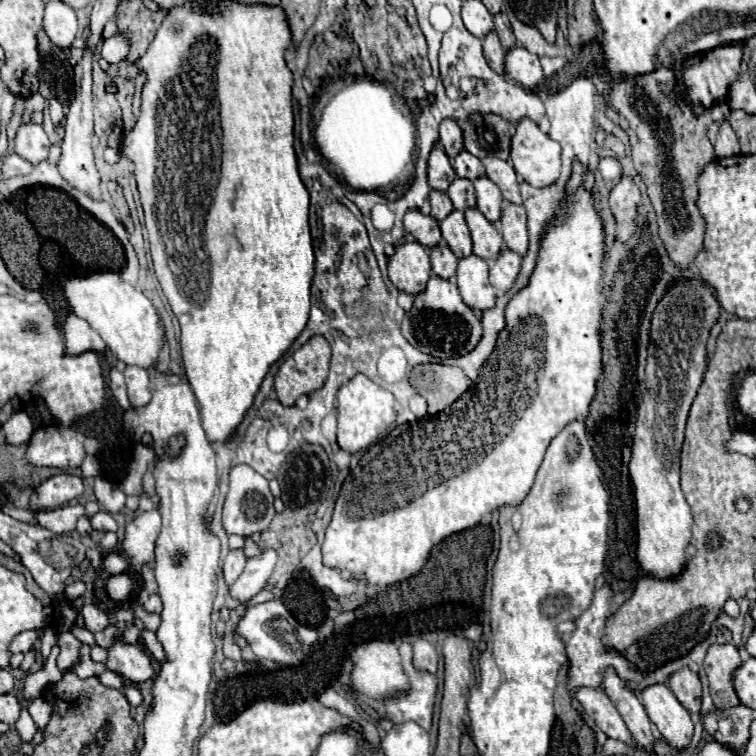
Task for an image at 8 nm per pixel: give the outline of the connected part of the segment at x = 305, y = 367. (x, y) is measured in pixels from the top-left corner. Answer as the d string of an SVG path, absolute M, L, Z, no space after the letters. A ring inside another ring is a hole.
M314 335L280 365L274 379L278 401L292 407L298 397L318 391L328 377L328 365L330 345L322 335Z

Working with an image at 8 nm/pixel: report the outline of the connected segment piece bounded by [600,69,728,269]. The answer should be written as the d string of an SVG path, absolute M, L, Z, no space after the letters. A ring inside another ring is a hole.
M656 69L618 81L606 77L604 81L606 91L600 91L600 95L604 97L606 117L620 125L630 137L634 167L648 187L648 197L658 217L658 235L666 253L674 265L688 269L702 251L706 233L704 217L696 205L698 177L704 167L716 159L706 131L714 119L724 119L728 115L728 107L714 105L700 117L694 117L692 107L684 101L674 71L670 69Z

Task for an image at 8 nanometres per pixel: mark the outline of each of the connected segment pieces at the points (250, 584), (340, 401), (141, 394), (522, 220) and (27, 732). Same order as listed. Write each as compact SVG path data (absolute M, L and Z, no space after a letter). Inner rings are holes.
M266 551L254 559L248 559L242 575L228 587L230 597L238 603L246 603L250 597L260 593L266 587L266 581L276 565L276 553Z
M356 375L338 389L336 409L338 409L338 445L348 453L356 453L372 445L396 419L394 395L376 385L374 381L370 381L366 375Z
M126 367L124 377L126 377L126 385L128 385L130 405L132 405L132 407L146 405L146 403L150 401L150 397L152 397L148 371L142 369L142 367Z
M506 205L502 211L502 219L498 223L502 229L504 243L510 251L524 257L528 253L528 227L526 227L526 211L522 205Z
M22 707L22 713L20 713L18 723L16 723L16 731L18 731L18 735L22 737L24 743L30 741L30 739L34 737L34 733L38 731L38 727L36 727L36 723L34 723L34 719L30 717L30 713L28 713L26 707Z

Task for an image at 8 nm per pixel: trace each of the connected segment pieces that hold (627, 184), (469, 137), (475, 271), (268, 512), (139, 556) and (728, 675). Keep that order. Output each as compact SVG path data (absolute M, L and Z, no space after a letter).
M622 177L622 181L610 193L610 211L616 219L616 241L628 243L632 235L638 231L638 213L640 213L642 193L638 185L630 177Z
M472 115L464 125L464 149L474 157L498 157L508 161L514 125L498 115Z
M476 255L458 261L458 289L468 307L484 313L496 303L496 289L488 281L488 263Z
M236 465L230 471L230 491L224 503L224 515L222 515L222 525L228 535L240 535L240 537L252 537L254 533L262 533L270 527L274 519L274 497L270 493L268 481L256 473L248 465Z
M158 509L140 513L126 525L122 551L126 553L130 565L136 571L140 571L144 565L154 561L154 547L160 529L162 529L162 521Z
M712 645L704 659L704 671L710 683L710 695L716 709L730 709L742 705L734 689L734 673L742 665L740 653L732 645Z

